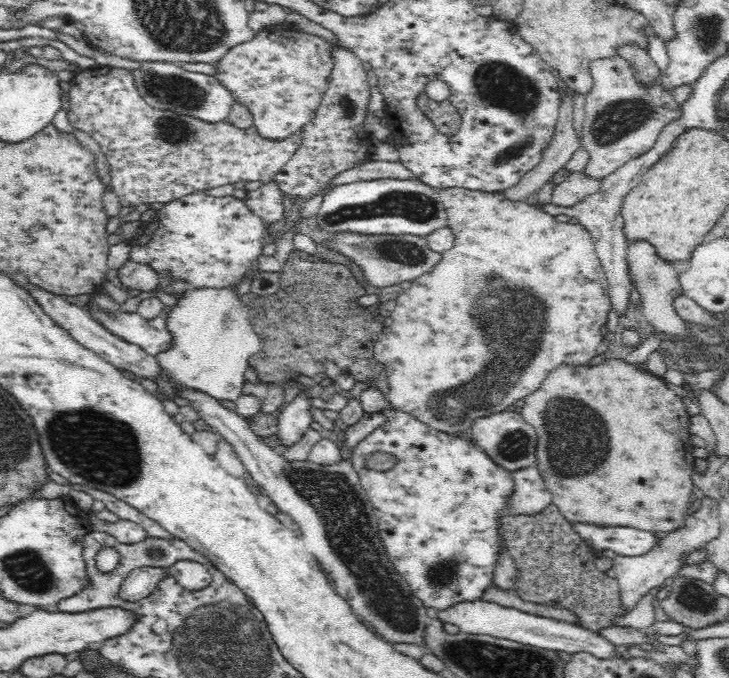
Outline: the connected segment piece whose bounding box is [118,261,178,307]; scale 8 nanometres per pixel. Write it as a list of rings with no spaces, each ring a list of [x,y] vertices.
[[[128,261],[118,270],[118,280],[122,288],[131,289],[135,293],[141,291],[153,293],[163,305],[175,306],[178,300],[171,295],[171,292],[165,291],[164,286],[162,288],[159,279],[160,274],[154,269],[137,262]]]

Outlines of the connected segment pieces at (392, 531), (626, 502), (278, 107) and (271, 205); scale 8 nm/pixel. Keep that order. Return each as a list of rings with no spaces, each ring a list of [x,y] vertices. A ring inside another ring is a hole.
[[[392,408],[386,409],[384,414],[386,421],[382,422],[382,427],[374,426],[374,430],[350,450],[347,460],[358,473],[360,488],[368,492],[366,499],[376,510],[378,528],[386,532],[382,534],[382,542],[390,556],[388,561],[412,589],[412,595],[426,608],[440,611],[458,602],[482,600],[486,590],[495,585],[496,552],[506,548],[500,530],[505,518],[512,518],[512,514],[504,510],[504,498],[512,490],[508,471],[494,463],[474,443],[435,430],[411,413]],[[373,453],[394,455],[399,461],[398,467],[384,472],[370,470],[365,462]]]
[[[618,358],[604,360],[600,366],[560,366],[560,368],[556,368],[554,372],[550,372],[544,378],[542,386],[536,392],[528,394],[520,402],[520,410],[514,408],[516,413],[520,414],[536,433],[534,437],[538,438],[535,448],[537,461],[534,467],[538,469],[546,489],[550,491],[552,503],[554,503],[554,506],[556,506],[556,509],[560,511],[564,518],[574,522],[593,522],[602,526],[604,524],[609,524],[609,526],[630,526],[653,534],[656,532],[668,532],[668,530],[674,530],[674,528],[680,526],[686,510],[692,506],[693,502],[694,484],[692,476],[696,473],[694,468],[694,458],[696,457],[694,456],[695,449],[690,432],[691,421],[689,420],[686,407],[684,407],[684,399],[670,390],[666,383],[663,378],[656,377],[652,373],[648,374],[648,372],[640,370],[638,366],[632,366],[632,364],[628,364],[624,360],[618,360]]]
[[[288,24],[252,30],[250,40],[228,46],[218,60],[210,62],[216,68],[216,76],[210,78],[226,87],[234,102],[250,110],[258,135],[267,139],[286,138],[313,118],[334,66],[333,47],[326,39]]]
[[[264,184],[254,194],[248,195],[245,203],[270,225],[279,224],[285,218],[283,195],[284,192],[278,186]]]

